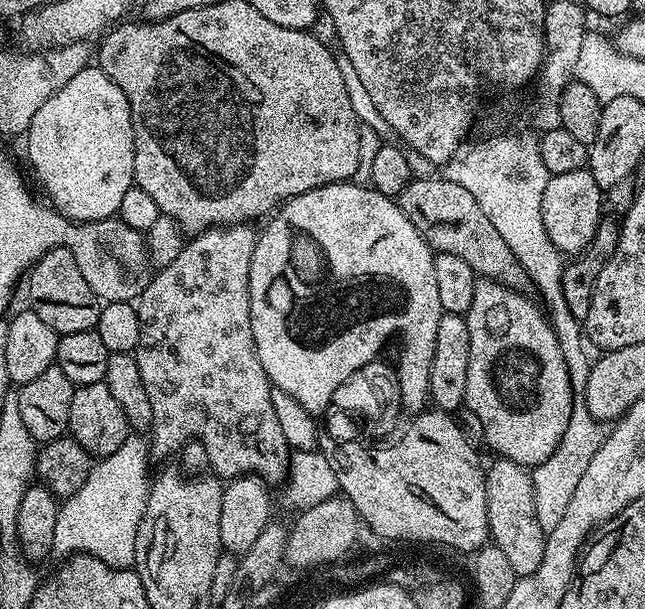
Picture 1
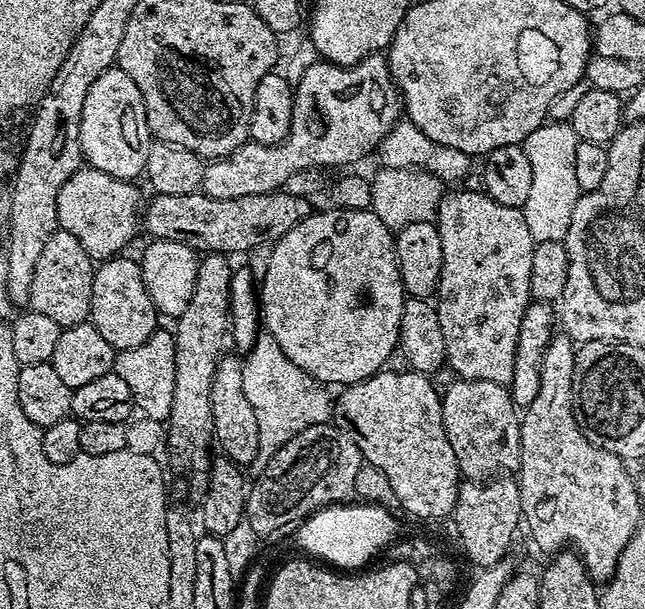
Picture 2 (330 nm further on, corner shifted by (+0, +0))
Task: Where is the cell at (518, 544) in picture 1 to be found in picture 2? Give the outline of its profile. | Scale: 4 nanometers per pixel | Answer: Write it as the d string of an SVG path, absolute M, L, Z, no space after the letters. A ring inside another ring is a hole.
M459 378L453 381L448 389L443 389L440 405L442 426L446 426L446 438L450 438L461 477L483 482L501 474L515 473L520 467L522 416L512 401L511 391L498 382Z

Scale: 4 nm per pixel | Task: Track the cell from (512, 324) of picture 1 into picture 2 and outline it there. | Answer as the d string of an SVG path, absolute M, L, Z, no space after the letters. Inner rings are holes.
M452 192L441 198L434 223L442 238L442 274L434 297L442 338L446 338L446 364L462 380L485 380L511 385L518 350L518 326L533 299L530 274L536 245L523 211L494 202L487 192Z

